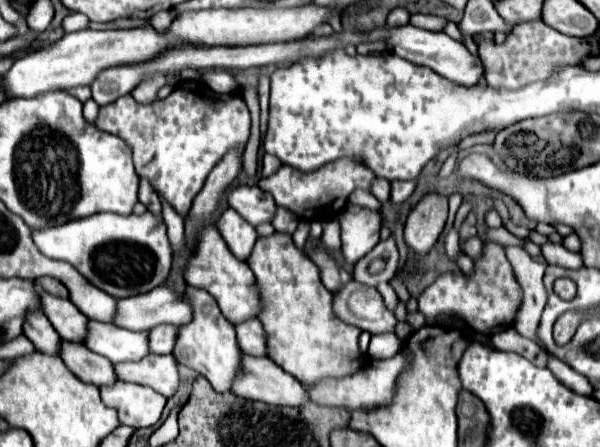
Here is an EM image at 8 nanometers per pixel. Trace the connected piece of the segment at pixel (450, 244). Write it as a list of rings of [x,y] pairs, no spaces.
[[[452,226],[445,238],[445,251],[452,262],[455,262],[456,256],[462,252],[460,249],[459,239],[458,230]]]

